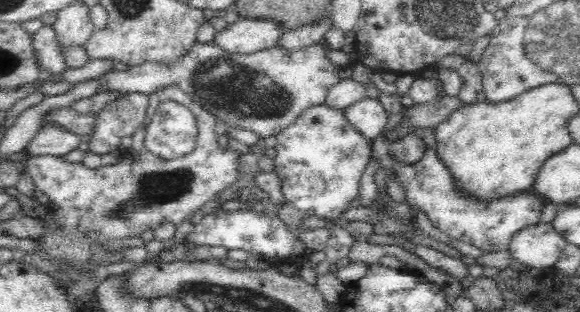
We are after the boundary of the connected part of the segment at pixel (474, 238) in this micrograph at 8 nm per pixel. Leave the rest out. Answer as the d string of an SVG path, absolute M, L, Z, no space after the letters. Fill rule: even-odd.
M399 125L387 135L380 135L371 143L371 146L372 155L381 161L379 162L380 166L389 168L391 172L395 173L395 178L401 182L401 186L405 189L405 196L407 196L406 202L410 207L414 206L423 210L433 226L439 228L441 232L445 232L449 238L473 244L485 253L507 251L511 235L525 227L537 224L541 210L548 204L547 200L535 195L530 190L490 201L481 201L481 199L475 199L475 197L455 189L453 175L437 157L433 127L409 129ZM407 135L417 135L425 144L423 157L418 162L411 164L399 163L390 153L391 146Z

